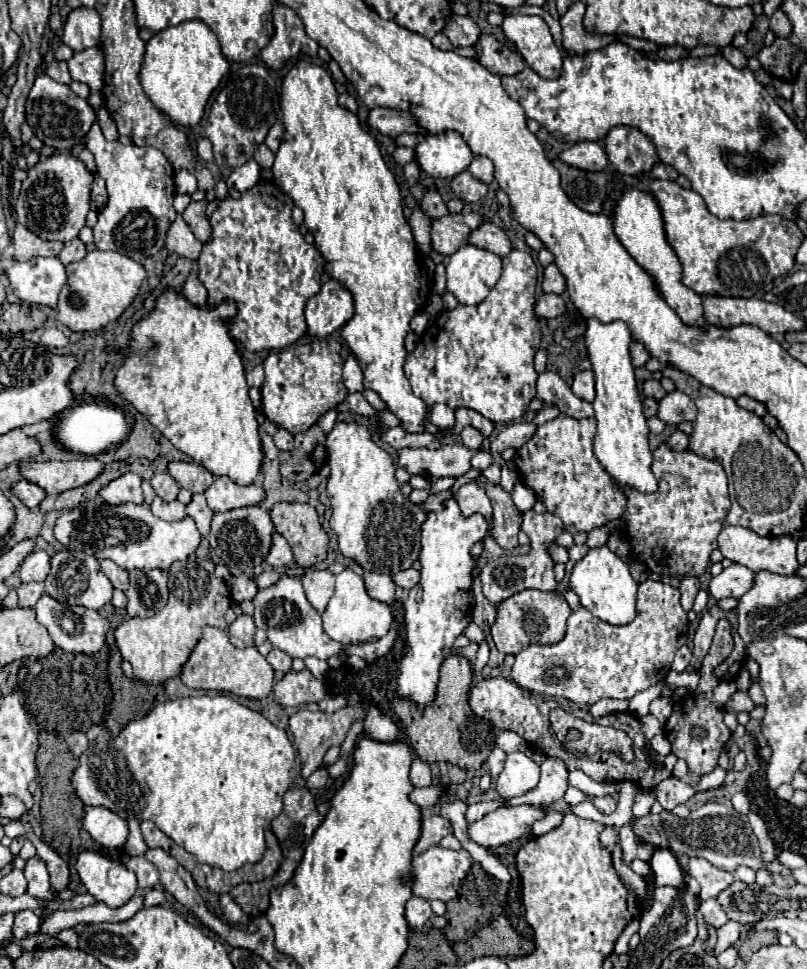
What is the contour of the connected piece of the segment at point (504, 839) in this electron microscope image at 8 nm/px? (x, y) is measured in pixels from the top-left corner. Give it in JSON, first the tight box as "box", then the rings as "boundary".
{"box":[468,805,544,847],"boundary":[[[518,805],[518,807],[500,807],[480,821],[468,825],[468,835],[482,847],[508,845],[530,833],[532,825],[544,819],[544,807],[536,805]]]}

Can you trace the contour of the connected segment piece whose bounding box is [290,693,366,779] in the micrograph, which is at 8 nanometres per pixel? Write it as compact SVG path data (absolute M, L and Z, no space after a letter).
M354 693L350 695L350 703L346 709L340 709L340 711L334 711L334 713L322 713L322 711L308 711L308 709L300 709L296 711L292 717L290 717L290 733L292 733L292 739L298 747L298 755L300 755L300 763L302 763L302 777L306 779L314 769L318 769L322 765L322 757L324 753L330 749L330 747L338 747L342 745L344 737L346 737L346 731L350 729L350 725L356 721L356 719L364 719L364 709L360 705L360 697Z

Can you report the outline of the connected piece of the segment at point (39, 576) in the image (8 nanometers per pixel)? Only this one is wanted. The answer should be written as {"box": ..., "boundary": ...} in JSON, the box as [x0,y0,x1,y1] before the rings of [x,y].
{"box":[20,551,50,583],"boundary":[[[40,551],[38,553],[30,553],[22,567],[20,567],[20,579],[22,583],[30,583],[30,581],[44,581],[50,573],[50,555],[46,551]]]}

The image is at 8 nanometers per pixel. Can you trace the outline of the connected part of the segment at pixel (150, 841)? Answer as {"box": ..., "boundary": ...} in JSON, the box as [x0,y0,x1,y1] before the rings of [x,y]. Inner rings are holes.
{"box":[142,821,170,851],"boundary":[[[142,821],[142,835],[148,847],[162,847],[166,851],[166,841],[170,841],[152,821]]]}

